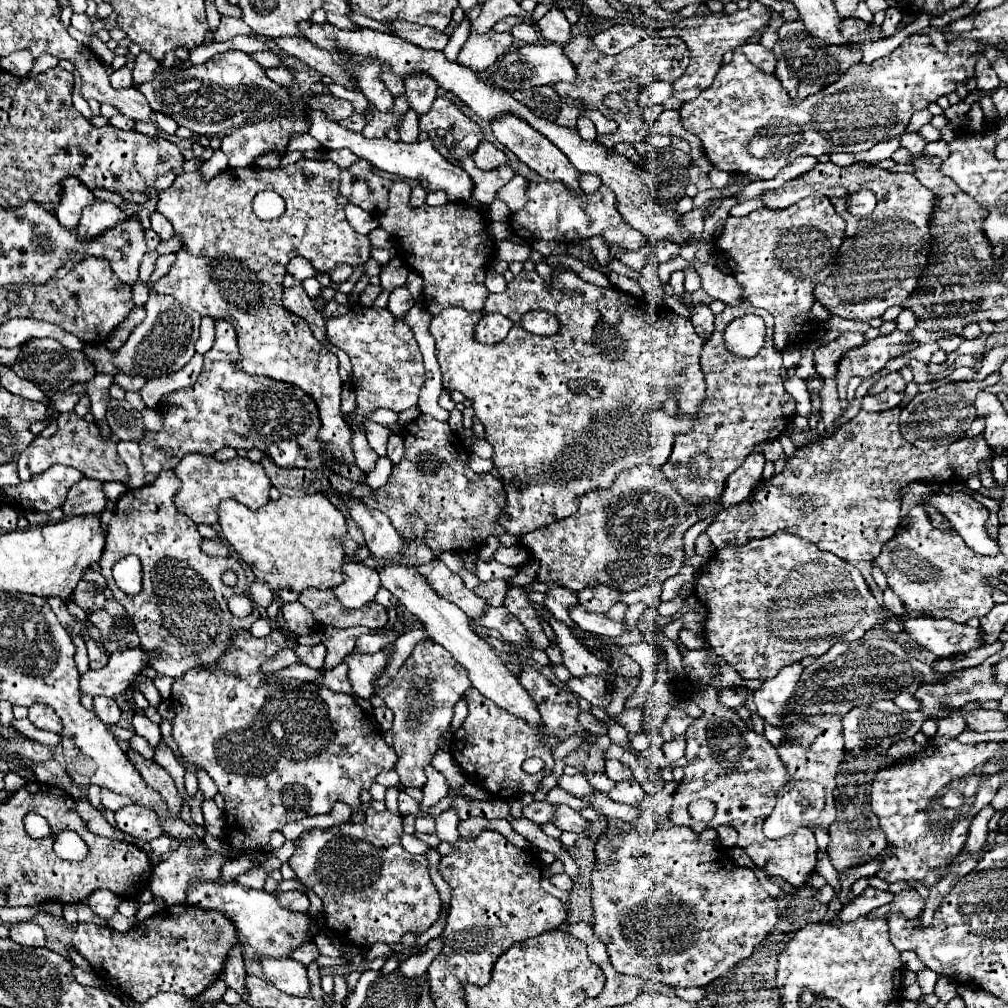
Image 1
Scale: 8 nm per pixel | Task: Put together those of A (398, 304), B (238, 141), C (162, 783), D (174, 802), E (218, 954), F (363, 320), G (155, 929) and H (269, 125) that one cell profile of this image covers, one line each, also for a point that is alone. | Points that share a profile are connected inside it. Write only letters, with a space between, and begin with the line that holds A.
A
B H
C D
E G
F

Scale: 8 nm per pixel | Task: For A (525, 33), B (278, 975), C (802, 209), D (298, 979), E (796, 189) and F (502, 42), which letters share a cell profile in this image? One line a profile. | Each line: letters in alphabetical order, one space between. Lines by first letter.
A
B D
C
E
F

